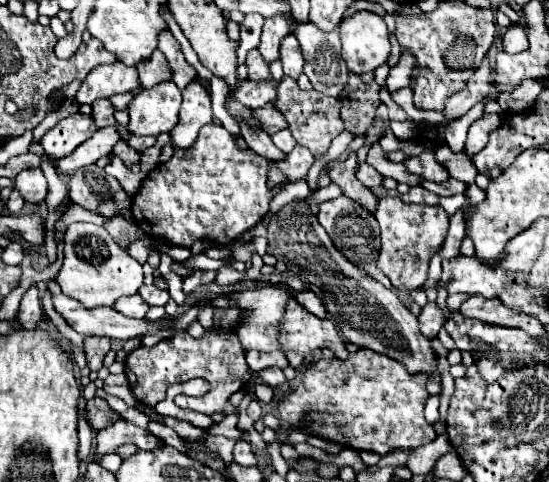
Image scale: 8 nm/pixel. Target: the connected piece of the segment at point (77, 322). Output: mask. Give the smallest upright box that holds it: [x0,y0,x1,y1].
[51,294,171,342]

